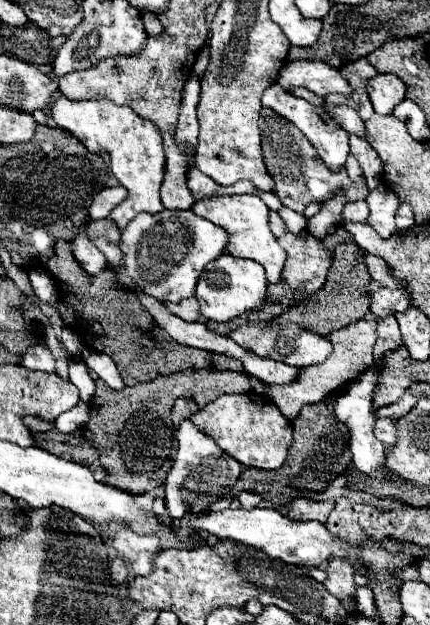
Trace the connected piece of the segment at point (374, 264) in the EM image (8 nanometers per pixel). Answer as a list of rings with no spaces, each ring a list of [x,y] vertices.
[[[367,255],[365,257],[365,263],[369,267],[369,273],[375,281],[379,281],[381,285],[389,285],[389,287],[397,287],[397,281],[389,275],[389,265],[381,259],[381,257],[375,257],[375,255]]]

